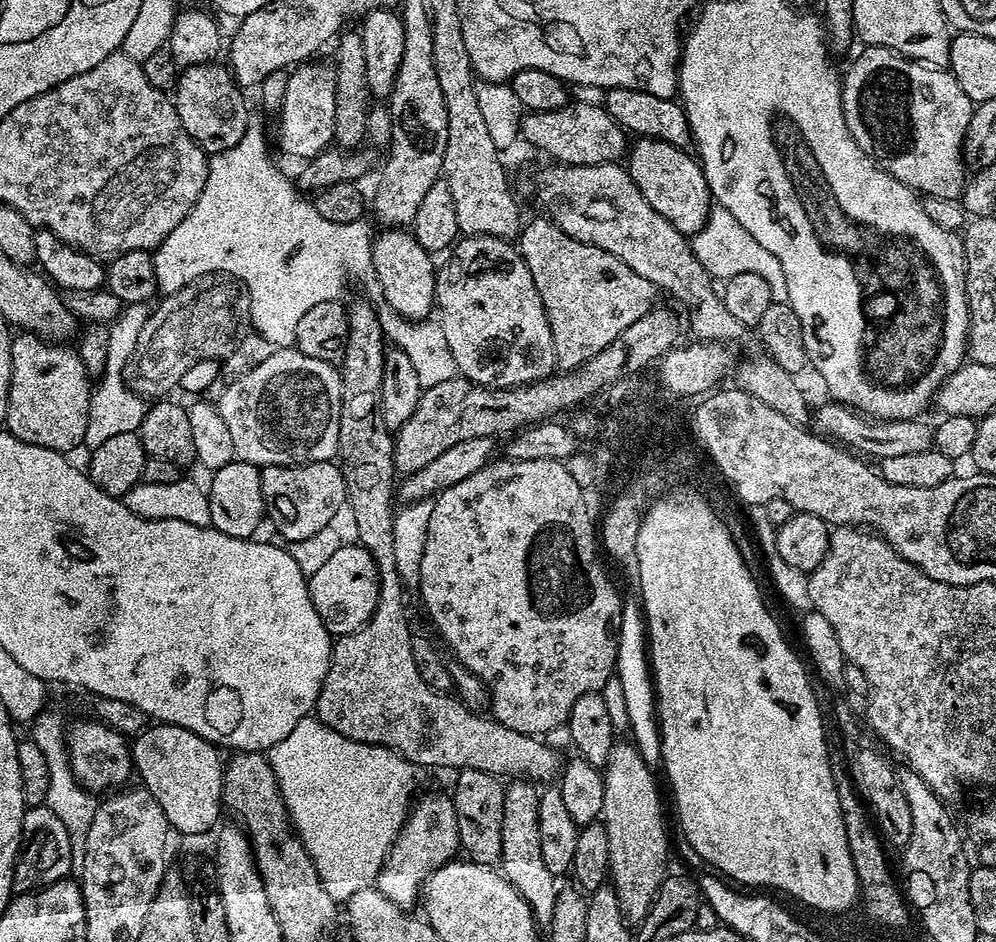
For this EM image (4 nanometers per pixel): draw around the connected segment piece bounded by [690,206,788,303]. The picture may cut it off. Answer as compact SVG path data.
M716 206L708 213L708 220L702 230L691 237L692 252L702 262L713 281L723 282L735 278L738 274L758 274L770 286L770 294L774 303L788 303L788 290L786 288L786 274L782 271L782 262L765 250L759 242L754 242L750 234L742 226L738 226L738 218L730 214L730 210Z

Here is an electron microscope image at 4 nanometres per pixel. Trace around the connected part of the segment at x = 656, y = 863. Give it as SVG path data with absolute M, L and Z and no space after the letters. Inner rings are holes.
M617 742L610 750L610 758L608 759L608 763L604 765L602 771L604 773L604 789L606 790L606 798L602 798L602 823L606 830L606 838L610 838L610 866L608 867L610 886L616 892L620 909L624 911L625 920L629 922L639 922L646 918L646 914L658 894L660 883L664 881L664 877L669 871L668 848L670 852L670 840L668 844L668 824L664 821L664 804L660 801L660 788L656 785L655 775L657 775L657 773L646 766L646 762L642 760L642 754L639 753L639 750L636 749L636 745L632 742L626 742L626 744L624 744L624 742Z

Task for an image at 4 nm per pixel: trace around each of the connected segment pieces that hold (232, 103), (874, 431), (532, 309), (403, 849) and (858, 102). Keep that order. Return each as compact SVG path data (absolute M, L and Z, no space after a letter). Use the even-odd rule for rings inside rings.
M218 63L185 67L174 93L176 113L186 134L197 140L208 154L225 152L238 146L250 123L248 104L244 101L245 93L232 77L231 71L223 63Z
M827 401L822 405L817 414L814 414L815 427L829 439L860 453L861 455L874 456L876 460L894 458L895 455L920 454L925 450L935 447L935 429L923 419L896 419L878 420L859 413L854 408L839 404L836 401Z
M464 236L451 249L448 258L448 265L445 266L444 272L442 268L436 281L436 304L438 305L438 321L443 333L446 334L447 345L450 346L451 353L454 354L457 373L464 379L473 380L474 383L487 388L522 388L553 375L557 371L558 365L554 354L554 338L550 334L550 322L546 318L546 310L542 306L538 286L534 286L534 278L530 278L530 270L526 266L526 262L520 257L519 247L515 243L497 236Z
M432 792L429 796L422 796L415 801L408 817L404 819L374 885L390 902L405 910L411 909L411 904L421 899L426 878L430 878L430 874L434 874L434 870L443 864L449 864L461 851L458 814L454 814L451 795Z
M868 46L863 50L865 52L849 66L848 73L845 71L842 76L844 117L846 118L846 126L850 130L854 142L858 142L860 149L863 150L874 163L880 165L881 168L885 168L894 178L898 178L898 182L902 182L906 187L912 189L913 192L917 194L936 195L938 198L955 201L964 191L966 185L966 175L964 176L964 172L966 173L964 146L965 136L968 132L968 124L971 122L974 109L972 100L966 98L962 86L958 86L958 82L953 78L951 71L945 70L943 67L921 64L919 60L909 60L908 57L902 56L890 48Z

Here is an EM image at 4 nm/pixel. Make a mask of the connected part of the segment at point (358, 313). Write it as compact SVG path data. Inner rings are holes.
M366 301L357 304L349 303L348 337L346 338L346 354L344 361L338 366L340 374L340 443L339 466L344 475L348 498L347 507L352 507L352 520L356 523L356 536L361 548L374 558L380 589L378 590L378 606L374 614L358 630L339 637L332 645L332 661L328 667L326 678L322 682L322 690L316 699L314 715L330 730L342 734L342 738L350 738L363 744L377 744L383 748L394 750L410 763L424 768L456 768L455 770L482 770L494 777L523 778L529 782L541 782L555 777L561 771L562 759L543 739L520 731L519 727L507 728L496 720L487 720L484 714L477 714L464 705L455 695L436 692L418 674L418 666L414 662L412 642L414 631L408 625L408 608L404 605L406 589L398 578L398 570L394 566L394 489L398 484L396 463L392 457L394 436L382 418L382 370L386 339L380 325L377 310L371 308Z

